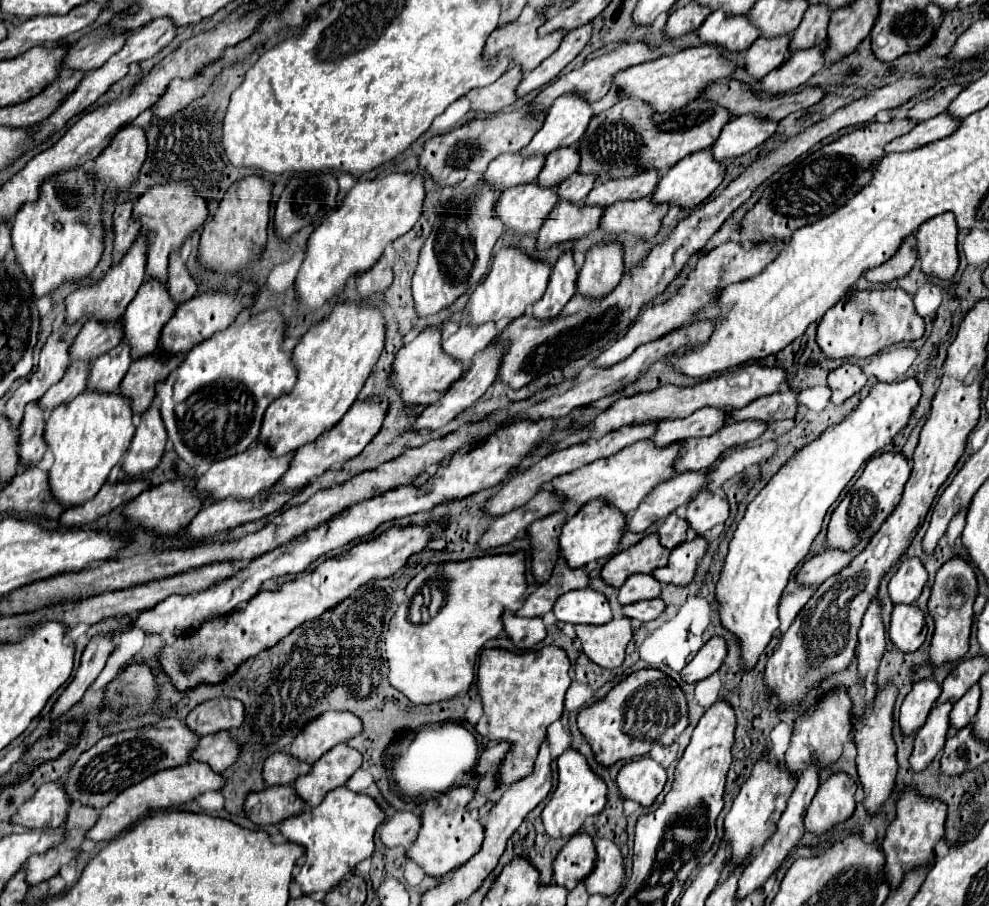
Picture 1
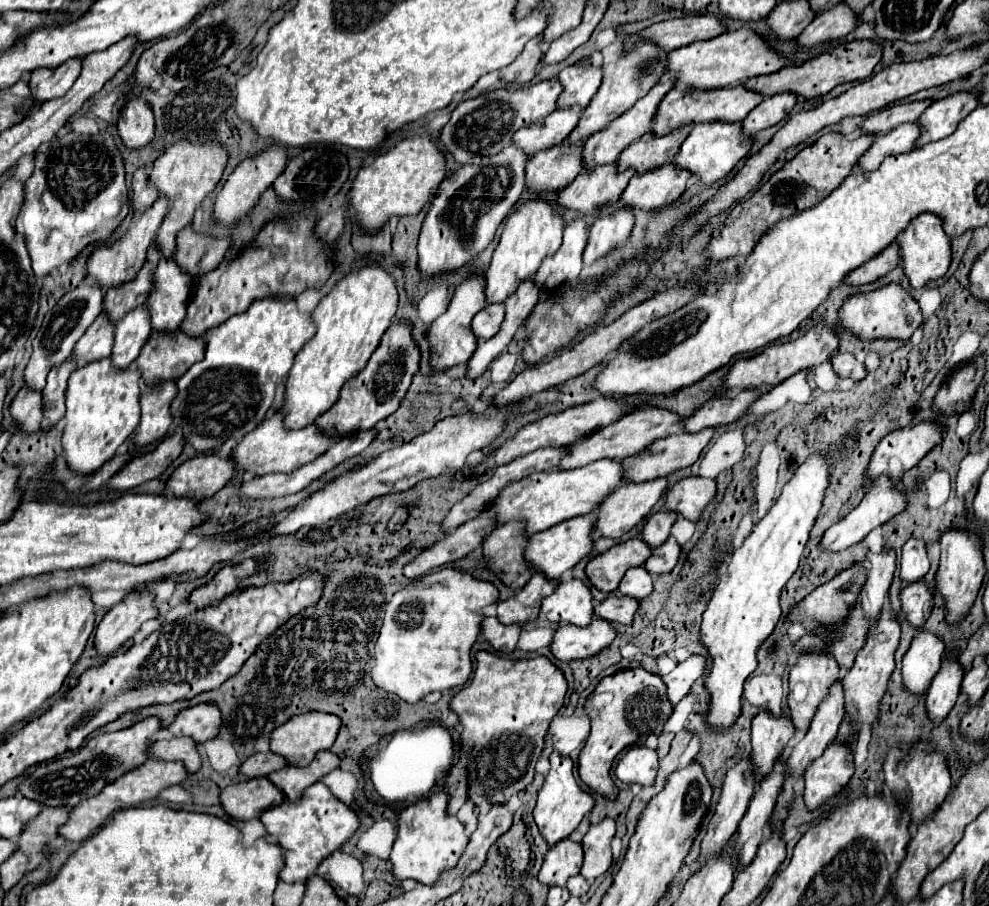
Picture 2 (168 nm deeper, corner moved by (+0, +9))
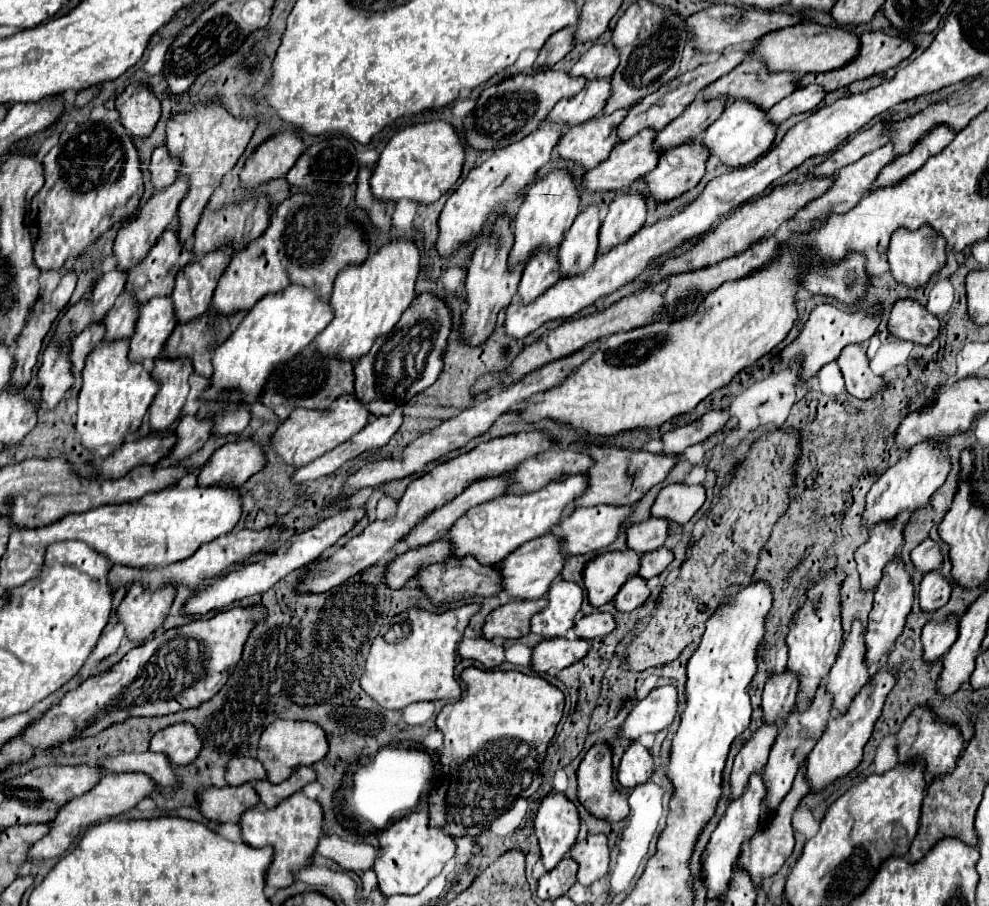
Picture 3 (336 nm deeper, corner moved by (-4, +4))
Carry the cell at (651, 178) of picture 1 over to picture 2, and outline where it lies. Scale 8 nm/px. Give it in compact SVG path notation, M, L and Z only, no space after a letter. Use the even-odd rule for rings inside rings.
M682 129L680 133L668 133L658 139L634 141L618 157L618 173L624 173L626 169L634 169L636 173L646 173L650 169L658 169L660 165L672 161L676 149L680 149L680 141L684 141L688 131L690 129Z

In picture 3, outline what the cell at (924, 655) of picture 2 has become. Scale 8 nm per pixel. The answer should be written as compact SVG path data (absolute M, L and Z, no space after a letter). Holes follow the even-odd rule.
M946 616L944 620L930 620L922 630L924 658L928 662L938 660L956 642L956 636L958 636L956 616Z

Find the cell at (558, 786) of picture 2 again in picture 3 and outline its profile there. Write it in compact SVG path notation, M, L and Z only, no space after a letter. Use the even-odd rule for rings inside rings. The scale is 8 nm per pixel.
M548 794L534 818L542 864L552 870L572 848L578 836L580 818L576 806L564 794Z

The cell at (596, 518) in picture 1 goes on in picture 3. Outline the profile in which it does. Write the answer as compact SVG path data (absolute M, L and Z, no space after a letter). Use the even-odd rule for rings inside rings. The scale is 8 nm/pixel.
M546 534L542 538L534 538L526 542L524 546L518 546L512 554L508 554L502 562L498 562L494 568L502 574L502 590L512 600L536 600L544 598L548 592L548 586L560 576L560 570L564 566L564 556L560 550L560 540L552 534Z

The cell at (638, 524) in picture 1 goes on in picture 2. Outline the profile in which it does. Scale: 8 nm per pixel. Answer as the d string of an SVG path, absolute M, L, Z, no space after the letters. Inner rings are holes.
M666 477L642 483L624 483L622 489L616 489L612 497L600 505L596 529L604 537L622 537L648 517L652 507L662 499L666 491Z

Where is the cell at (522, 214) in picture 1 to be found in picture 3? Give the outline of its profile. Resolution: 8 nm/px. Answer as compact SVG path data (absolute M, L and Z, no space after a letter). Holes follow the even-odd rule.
M622 108L612 114L598 114L578 126L570 126L556 146L558 154L564 160L586 166L586 170L596 168L618 144L618 126L626 118L628 110L630 108Z

